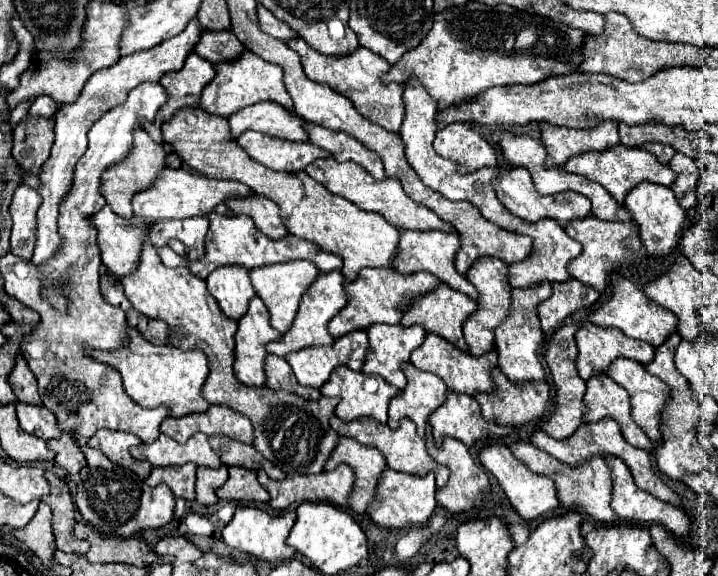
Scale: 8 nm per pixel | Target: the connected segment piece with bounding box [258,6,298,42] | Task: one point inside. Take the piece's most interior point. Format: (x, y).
(270, 25)

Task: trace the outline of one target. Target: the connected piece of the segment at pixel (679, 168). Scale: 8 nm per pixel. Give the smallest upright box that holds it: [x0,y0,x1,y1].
[670,154,700,208]

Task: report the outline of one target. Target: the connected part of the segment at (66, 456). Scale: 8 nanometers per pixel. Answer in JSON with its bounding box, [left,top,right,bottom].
[48,432,86,474]

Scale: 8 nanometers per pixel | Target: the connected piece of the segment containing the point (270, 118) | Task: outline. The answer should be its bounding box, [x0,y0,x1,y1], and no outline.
[228,102,308,142]

